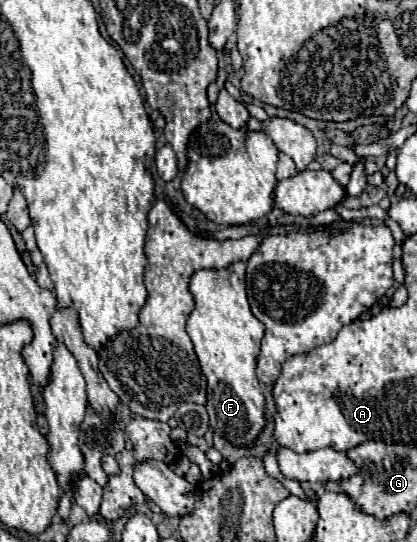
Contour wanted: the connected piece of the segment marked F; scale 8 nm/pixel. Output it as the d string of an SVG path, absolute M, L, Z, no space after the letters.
M236 263L234 267L230 265L220 271L200 269L192 275L190 291L196 307L188 317L186 331L208 381L206 409L210 415L210 427L234 447L252 447L266 427L266 399L256 377L256 357L260 353L264 325L250 311L244 281L246 267L242 265L244 263Z

